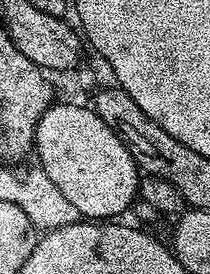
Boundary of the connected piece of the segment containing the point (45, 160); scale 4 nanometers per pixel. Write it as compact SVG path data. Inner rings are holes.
M63 102L53 103L51 108L46 110L46 114L42 114L42 118L36 127L36 143L34 145L35 155L40 155L40 164L42 167L43 175L50 178L50 182L54 182L54 186L58 186L58 190L62 190L62 194L66 198L66 202L70 202L70 206L74 206L79 210L81 217L87 218L92 222L108 222L113 218L120 218L124 211L131 206L132 200L137 199L138 189L140 186L140 176L136 163L132 161L132 156L128 153L128 147L124 145L118 138L118 134L114 134L114 130L110 130L110 126L106 126L106 122L102 122L102 118L98 118L98 114L91 108L79 108Z

